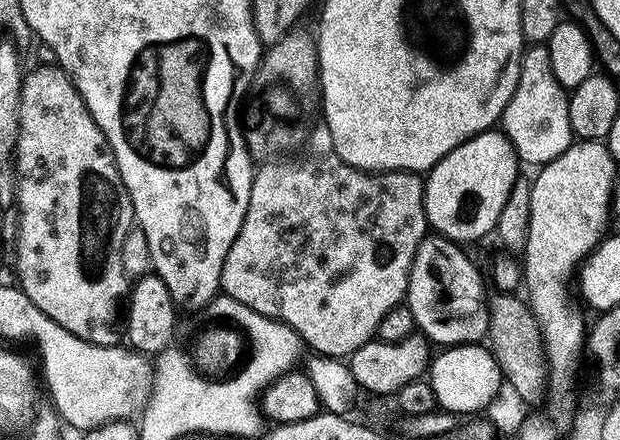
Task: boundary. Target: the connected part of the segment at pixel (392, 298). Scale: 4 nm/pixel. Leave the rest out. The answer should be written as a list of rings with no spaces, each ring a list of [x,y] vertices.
[[[323,123],[316,124],[312,129],[311,136],[305,142],[305,148],[295,156],[299,155],[300,157],[295,157],[292,161],[271,159],[260,164],[263,165],[260,169],[258,166],[254,170],[249,191],[249,207],[245,211],[241,231],[237,231],[237,239],[233,239],[233,243],[229,247],[229,255],[225,255],[219,287],[226,296],[237,299],[237,303],[245,303],[245,307],[249,307],[269,319],[285,323],[293,332],[299,334],[301,341],[310,348],[312,345],[316,354],[347,359],[350,358],[353,351],[357,351],[357,347],[361,347],[366,341],[372,340],[376,336],[379,324],[385,315],[389,314],[389,311],[407,296],[407,284],[411,278],[411,268],[413,259],[417,255],[417,247],[429,233],[423,202],[424,178],[415,171],[375,172],[358,169],[345,163],[345,159],[341,159],[341,155],[337,155],[333,135]]]

